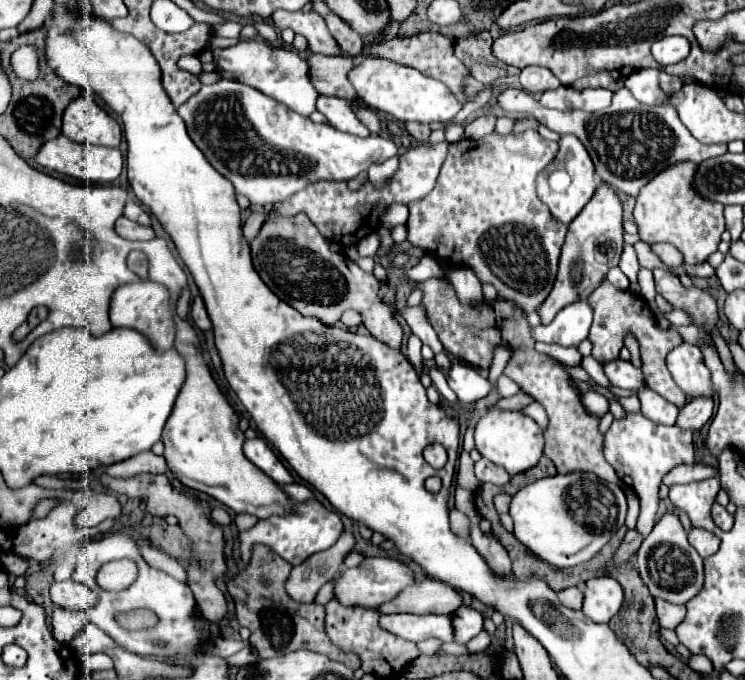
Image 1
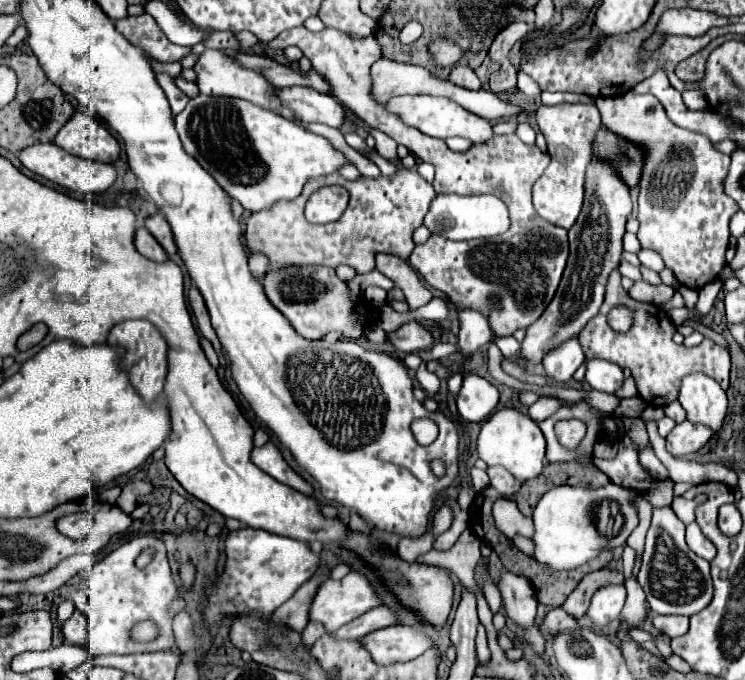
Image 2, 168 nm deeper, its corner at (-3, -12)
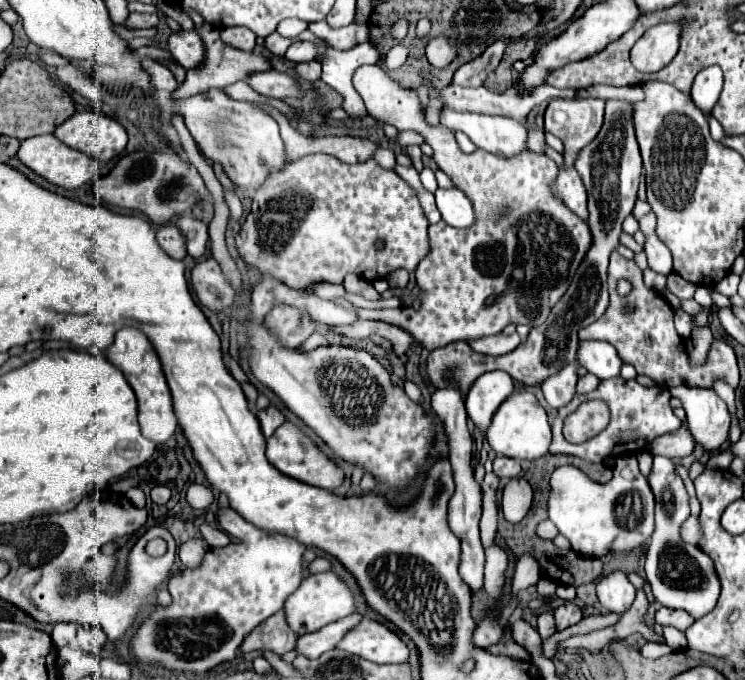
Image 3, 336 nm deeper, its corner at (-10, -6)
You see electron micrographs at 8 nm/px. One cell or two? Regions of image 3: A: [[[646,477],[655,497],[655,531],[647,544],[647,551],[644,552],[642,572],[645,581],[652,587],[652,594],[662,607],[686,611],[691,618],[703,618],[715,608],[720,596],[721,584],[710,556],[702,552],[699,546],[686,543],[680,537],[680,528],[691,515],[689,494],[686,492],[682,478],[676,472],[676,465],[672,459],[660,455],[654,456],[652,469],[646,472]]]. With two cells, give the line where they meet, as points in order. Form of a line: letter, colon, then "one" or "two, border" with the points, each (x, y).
A: one

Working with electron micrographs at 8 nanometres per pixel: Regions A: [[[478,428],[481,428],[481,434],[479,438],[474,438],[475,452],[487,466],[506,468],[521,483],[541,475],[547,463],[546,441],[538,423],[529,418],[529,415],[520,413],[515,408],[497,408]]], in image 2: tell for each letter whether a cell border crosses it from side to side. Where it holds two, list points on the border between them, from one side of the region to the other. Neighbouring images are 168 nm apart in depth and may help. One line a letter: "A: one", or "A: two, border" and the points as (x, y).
A: one

